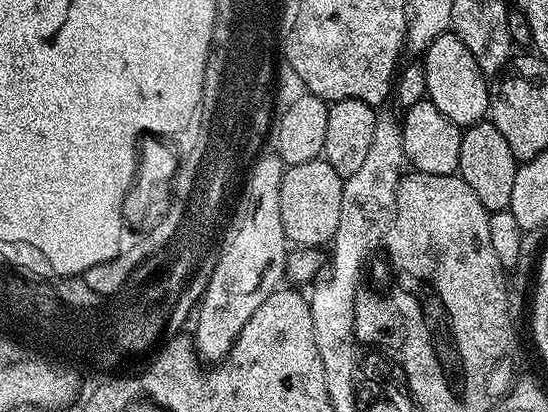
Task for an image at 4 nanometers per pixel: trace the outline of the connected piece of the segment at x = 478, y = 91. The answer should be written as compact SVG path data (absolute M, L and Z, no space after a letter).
M454 32L444 33L429 44L429 48L423 54L423 64L427 75L427 100L439 107L439 111L443 111L443 115L447 115L451 123L468 127L477 121L486 120L489 111L490 82L476 65L471 51Z

